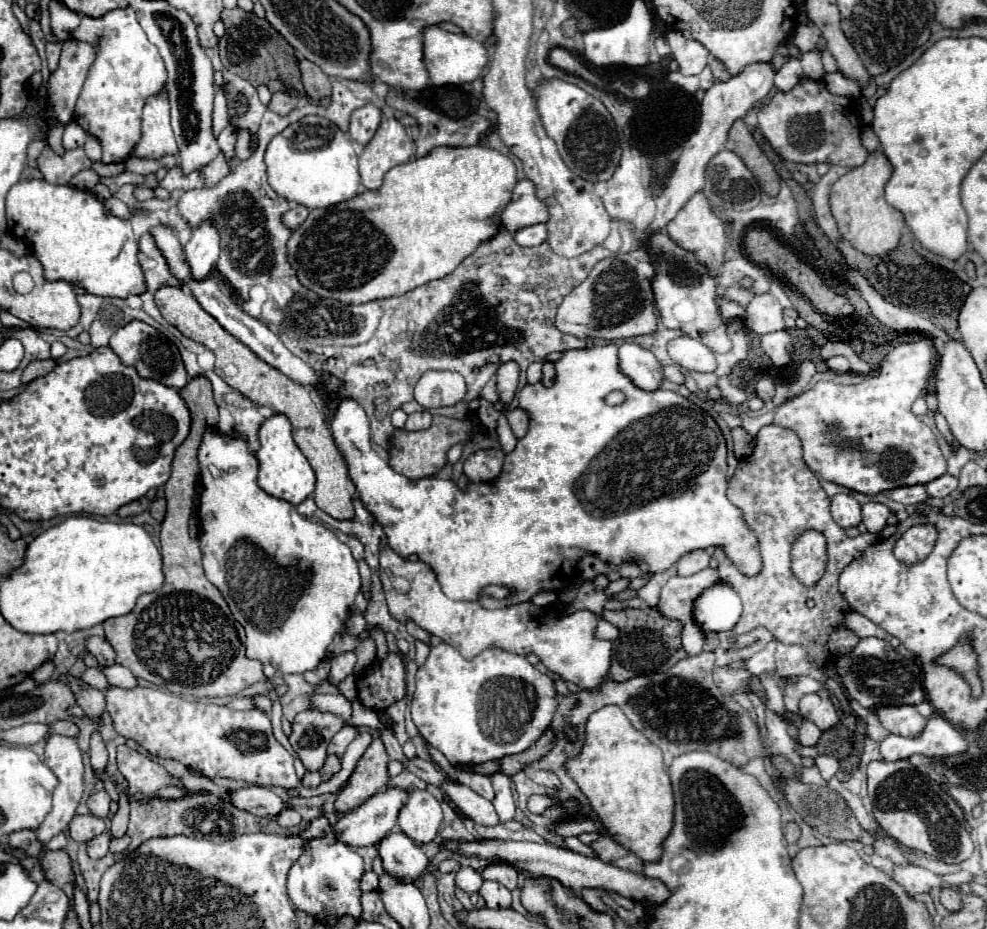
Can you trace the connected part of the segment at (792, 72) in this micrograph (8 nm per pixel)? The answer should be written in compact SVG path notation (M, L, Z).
M787 59L785 65L775 75L775 87L781 91L789 91L799 83L801 77L803 77L803 71L801 71L799 59Z

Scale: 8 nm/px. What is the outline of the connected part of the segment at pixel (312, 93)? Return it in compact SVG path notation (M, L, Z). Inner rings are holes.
M301 59L299 61L299 69L301 69L301 77L303 77L303 87L305 93L311 99L321 99L331 95L331 77L327 77L315 63Z

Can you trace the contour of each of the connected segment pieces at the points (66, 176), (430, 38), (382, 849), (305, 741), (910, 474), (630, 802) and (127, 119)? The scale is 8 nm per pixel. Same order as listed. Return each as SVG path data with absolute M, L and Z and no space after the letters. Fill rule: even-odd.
M45 147L37 157L37 167L43 179L55 185L67 185L71 177L91 169L91 165L93 163L87 159L83 149L69 149L63 155L57 155L51 147Z
M427 27L423 37L425 37L425 45L423 45L425 67L429 71L431 83L437 85L437 87L471 83L471 81L475 81L481 75L481 71L489 63L487 49L483 47L483 43L479 43L479 41L475 41L471 37L453 35L449 31L443 31L441 27Z
M395 829L385 835L379 845L379 855L383 859L383 867L389 875L399 875L405 881L415 881L423 875L427 867L427 857L423 847L411 841L403 831Z
M319 709L301 711L295 717L289 743L293 745L307 771L319 771L323 767L327 757L327 745L331 743L333 735L345 725L345 719L333 713L323 713Z
M931 339L905 343L895 347L881 363L881 369L865 375L857 385L835 385L821 381L813 389L785 399L775 409L773 423L795 431L803 443L803 459L813 473L819 473L825 481L843 485L847 489L875 495L887 489L903 485L923 485L947 473L947 461L939 449L933 431L913 415L911 405L923 393L927 379L933 373L933 349Z
M607 705L591 713L585 735L587 739L581 755L567 763L569 775L581 787L583 795L589 799L591 809L597 813L609 837L621 847L633 851L645 863L657 863L657 859L661 859L663 841L669 837L669 831L673 829L673 811L675 811L673 789L667 775L667 767L663 763L661 749L633 727L617 705Z
M131 7L113 9L99 19L83 17L73 37L97 45L97 59L77 99L73 121L101 143L101 163L123 163L141 139L141 111L147 99L159 95L165 87L167 71L163 59L157 47L149 43Z

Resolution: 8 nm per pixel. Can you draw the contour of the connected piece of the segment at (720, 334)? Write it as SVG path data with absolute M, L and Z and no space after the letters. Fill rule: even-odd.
M653 231L641 247L647 251L655 269L655 277L651 279L651 289L655 295L655 305L659 311L659 319L669 329L679 329L681 333L705 343L713 353L731 351L731 339L727 335L727 321L719 313L717 305L717 281L711 277L709 269L697 261L691 251L679 247L665 231Z

